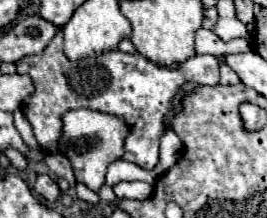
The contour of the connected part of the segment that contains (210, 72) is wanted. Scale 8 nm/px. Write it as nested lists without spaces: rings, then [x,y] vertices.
[[[59,30],[41,54],[21,58],[17,62],[17,72],[29,74],[35,82],[35,94],[23,102],[23,112],[33,126],[37,142],[47,152],[55,152],[63,128],[61,116],[67,110],[91,108],[123,116],[123,120],[133,126],[133,132],[125,140],[123,160],[133,162],[145,170],[153,170],[159,162],[159,138],[165,130],[165,118],[173,108],[173,98],[185,82],[219,84],[219,58],[193,56],[177,70],[161,68],[141,54],[123,54],[119,50],[101,54],[99,58],[71,62],[63,54],[63,36]]]

